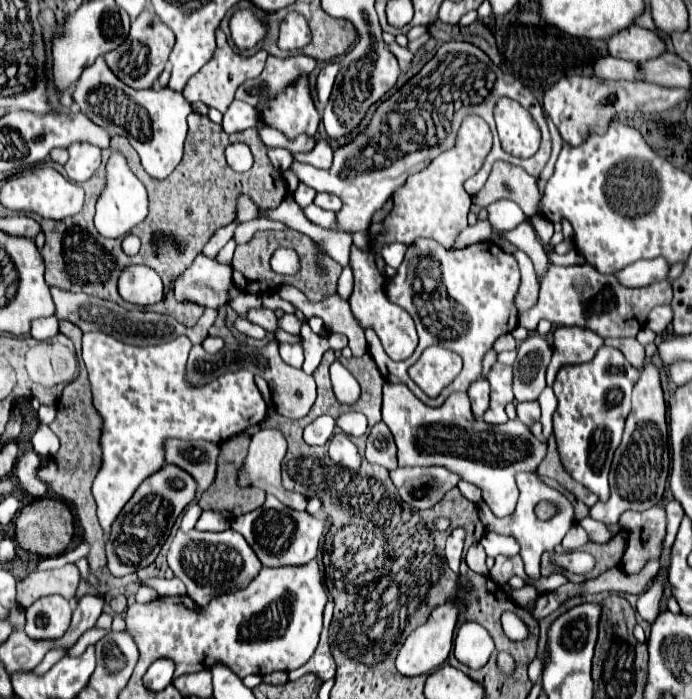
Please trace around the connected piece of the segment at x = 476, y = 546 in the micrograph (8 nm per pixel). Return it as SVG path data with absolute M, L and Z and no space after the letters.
M472 543L468 553L466 553L466 563L474 573L480 575L488 575L488 567L486 567L486 553L484 547L480 543Z

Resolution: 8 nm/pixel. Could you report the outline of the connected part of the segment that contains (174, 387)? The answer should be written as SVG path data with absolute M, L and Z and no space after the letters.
M90 331L90 333L84 333L82 337L82 359L90 375L94 409L98 411L104 423L102 437L100 437L102 467L92 485L92 495L98 505L98 517L104 533L110 533L112 521L118 517L118 513L132 497L132 493L138 489L138 485L164 465L164 443L162 443L164 439L170 439L170 437L184 439L184 441L204 439L220 445L228 437L244 433L244 429L262 423L266 417L266 403L250 371L224 373L212 383L206 383L202 387L190 385L186 381L186 361L188 361L190 347L192 343L186 335L180 335L170 343L146 345L146 347L136 347L136 345L116 341L114 337L102 331Z

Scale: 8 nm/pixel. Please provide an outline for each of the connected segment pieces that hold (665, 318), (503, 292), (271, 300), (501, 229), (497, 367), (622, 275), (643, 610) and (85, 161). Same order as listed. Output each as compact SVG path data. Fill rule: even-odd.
M664 305L664 307L654 307L650 311L646 327L650 327L654 333L664 333L670 323L672 323L672 309Z
M420 239L414 245L410 245L396 277L388 279L388 299L400 305L402 309L410 311L410 317L414 319L416 331L420 335L420 343L410 359L392 361L382 349L376 333L372 329L366 329L364 333L368 351L374 357L380 373L390 383L406 383L420 401L424 401L430 407L438 407L446 401L446 397L452 391L466 391L472 379L480 377L482 357L492 349L492 343L500 335L516 329L518 313L512 301L518 285L520 271L514 255L504 253L492 241L480 241L460 251L448 251L436 245L436 241ZM430 345L440 345L444 349L456 351L464 359L462 373L444 389L442 395L434 399L426 397L426 393L414 381L410 381L406 373L406 369L420 357L422 349Z
M270 292L263 294L262 303L264 308L269 308L274 311L276 309L282 309L285 313L288 314L295 313L295 307L291 303L281 299L277 292L276 293Z
M502 199L488 205L488 221L492 225L492 241L498 241L502 233L512 231L522 221L526 221L526 215L520 211L520 207L514 201Z
M494 363L488 371L488 383L490 383L490 407L488 413L484 413L484 421L488 423L504 423L508 421L504 407L514 401L512 393L512 367Z
M650 259L650 261L636 261L634 265L626 265L616 273L616 279L624 287L644 287L656 281L664 281L668 275L670 265L666 261Z
M660 571L658 573L658 577L656 577L656 581L652 583L652 587L646 591L646 593L642 593L640 597L638 597L638 603L636 603L636 611L640 613L640 617L644 619L644 621L648 621L650 625L656 621L656 617L658 617L658 613L660 613L660 597L662 597L662 589L664 589L664 575L666 575L666 571Z
M84 143L70 145L68 155L70 157L68 157L64 169L66 169L70 181L76 181L76 183L88 181L102 165L100 149L94 145L84 145Z

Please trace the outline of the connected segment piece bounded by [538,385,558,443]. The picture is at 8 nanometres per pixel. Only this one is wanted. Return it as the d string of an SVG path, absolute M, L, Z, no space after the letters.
M546 385L546 389L544 389L544 391L540 393L540 397L538 397L538 403L540 403L540 407L542 407L542 417L540 417L540 423L542 423L542 441L548 443L550 435L552 435L552 415L554 415L556 405L558 405L552 387Z

